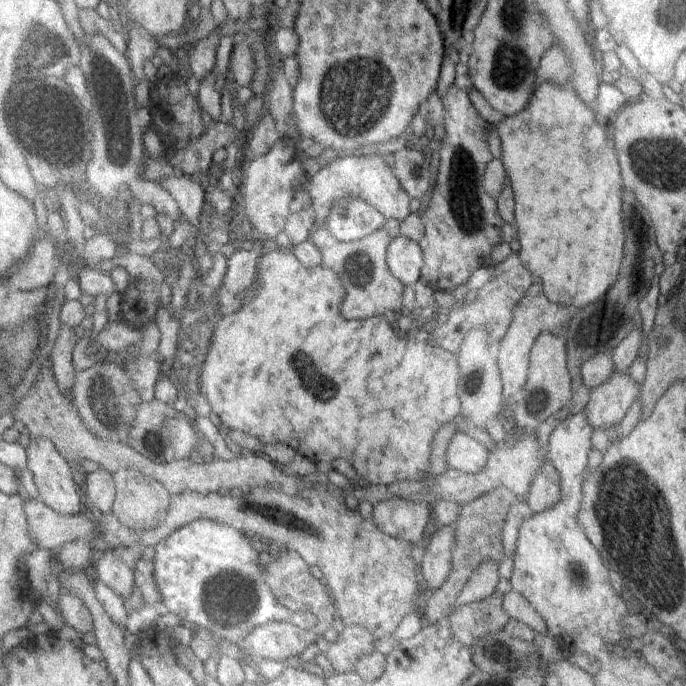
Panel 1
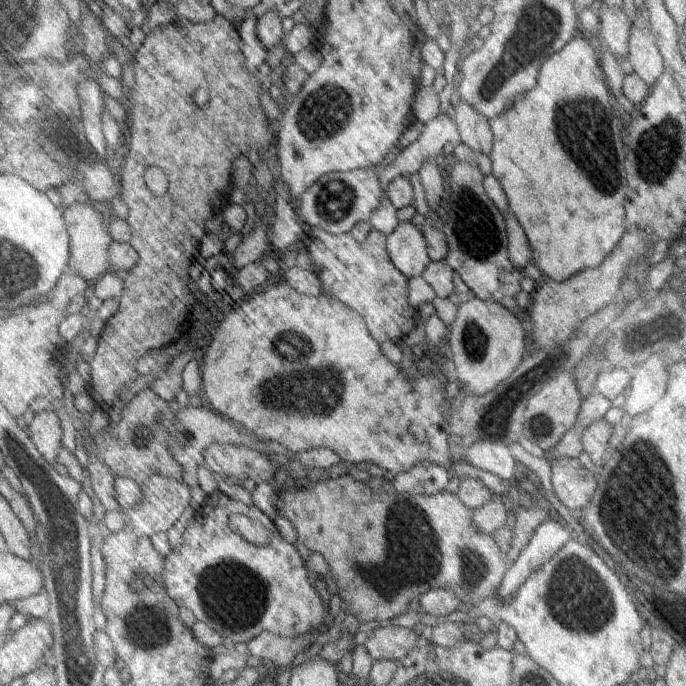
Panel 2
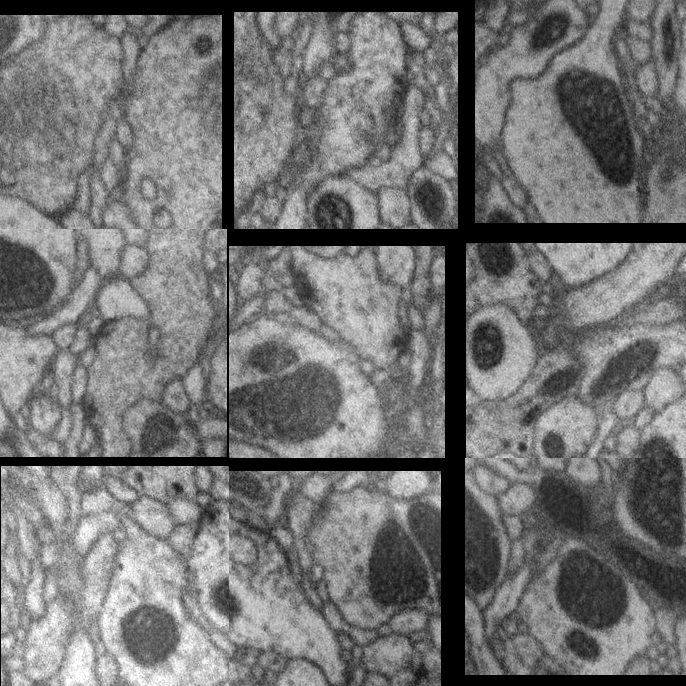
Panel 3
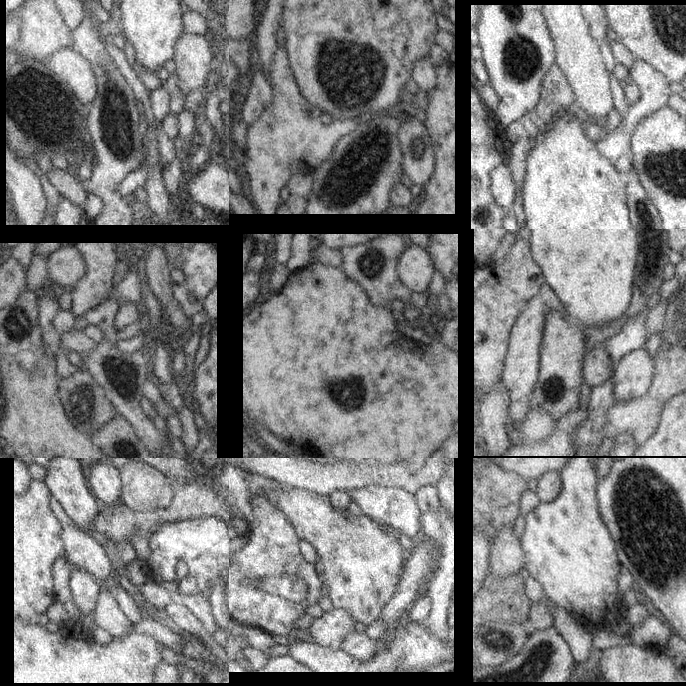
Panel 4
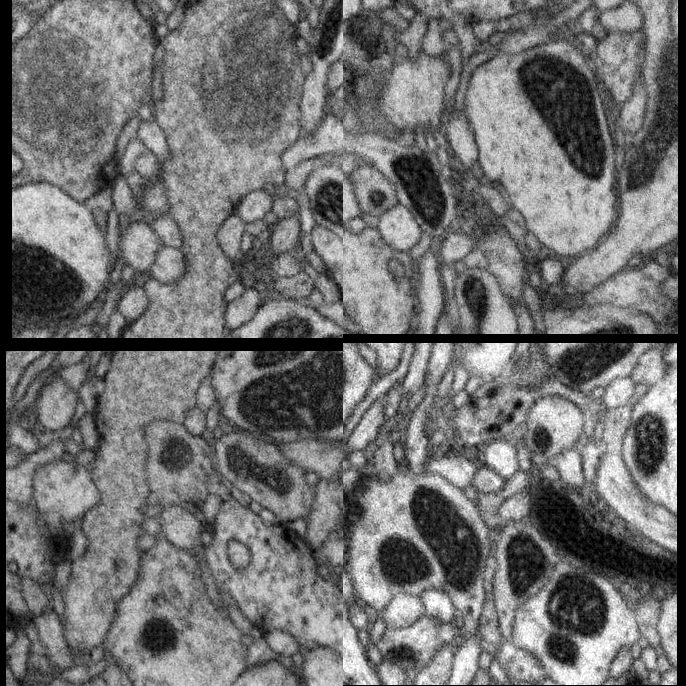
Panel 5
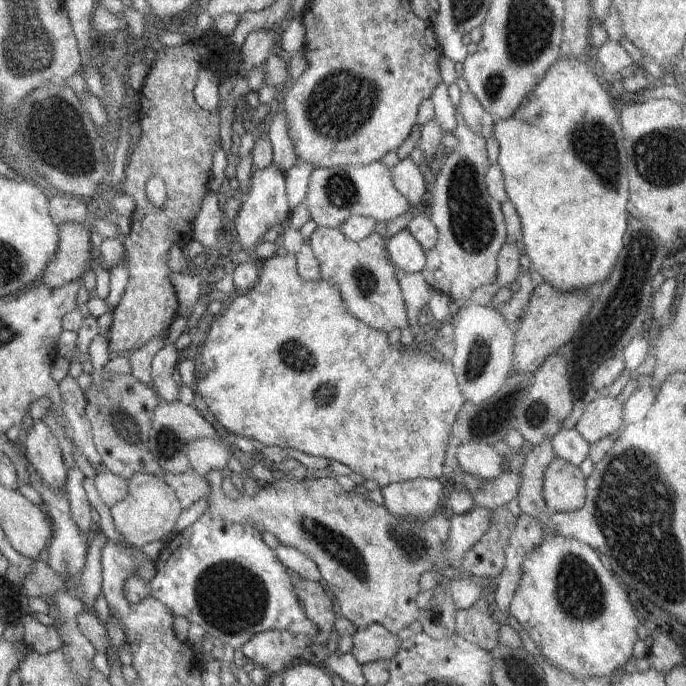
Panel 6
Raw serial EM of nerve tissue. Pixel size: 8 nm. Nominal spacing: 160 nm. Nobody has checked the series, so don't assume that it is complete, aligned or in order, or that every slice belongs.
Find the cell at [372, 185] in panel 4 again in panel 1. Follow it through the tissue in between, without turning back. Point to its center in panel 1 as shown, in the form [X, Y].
[351, 220]

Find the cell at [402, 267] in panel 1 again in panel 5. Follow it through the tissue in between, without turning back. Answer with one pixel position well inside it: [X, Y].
[397, 227]

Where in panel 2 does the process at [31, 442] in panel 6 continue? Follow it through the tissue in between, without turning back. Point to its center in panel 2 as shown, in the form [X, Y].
[45, 430]

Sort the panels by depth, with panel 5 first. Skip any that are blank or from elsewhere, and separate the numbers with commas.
5, 3, 2, 6, 1, 4

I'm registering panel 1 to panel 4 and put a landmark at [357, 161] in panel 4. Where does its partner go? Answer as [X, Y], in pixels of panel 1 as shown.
[360, 176]

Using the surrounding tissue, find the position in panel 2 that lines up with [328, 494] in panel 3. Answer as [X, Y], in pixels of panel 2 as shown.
[345, 481]

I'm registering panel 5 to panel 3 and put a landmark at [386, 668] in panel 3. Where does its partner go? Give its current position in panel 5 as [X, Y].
[394, 653]

